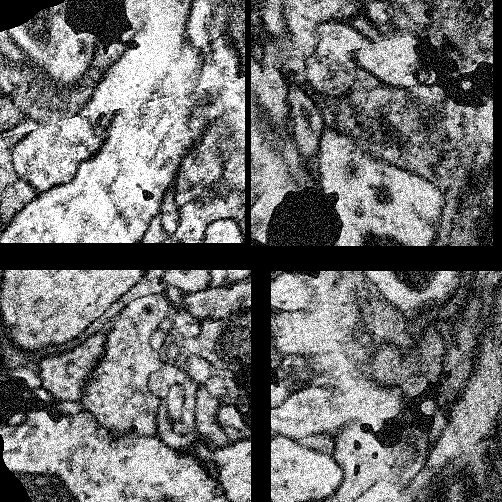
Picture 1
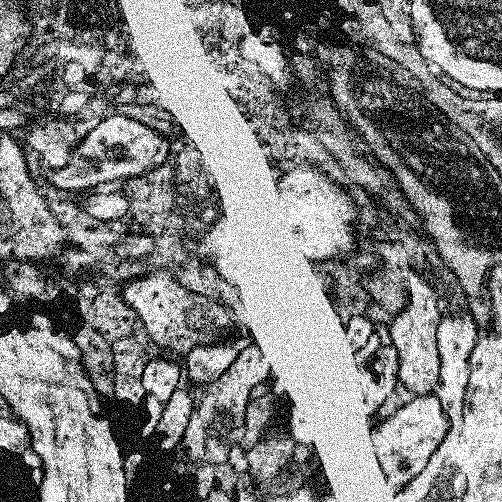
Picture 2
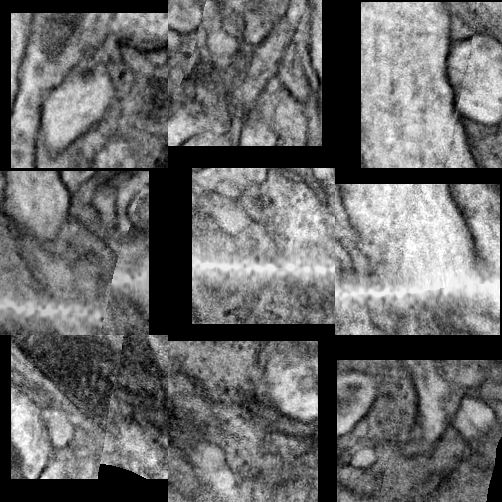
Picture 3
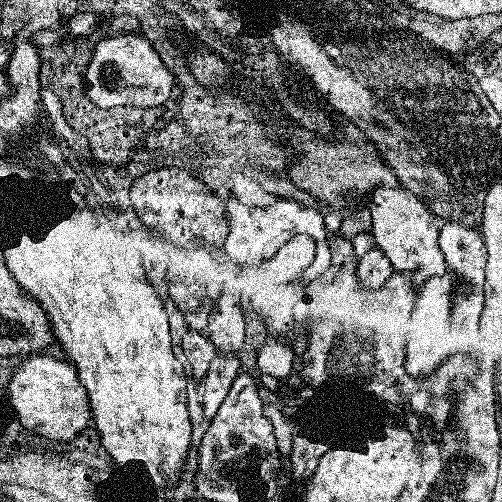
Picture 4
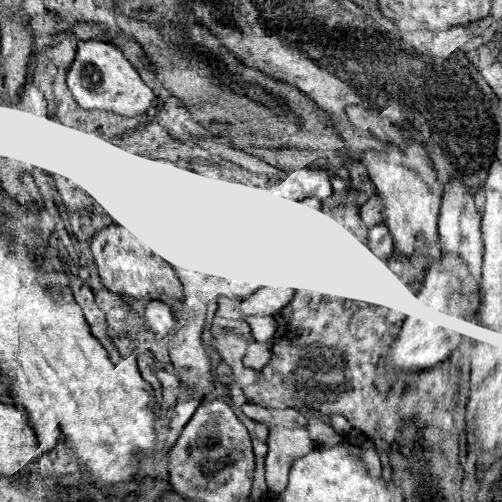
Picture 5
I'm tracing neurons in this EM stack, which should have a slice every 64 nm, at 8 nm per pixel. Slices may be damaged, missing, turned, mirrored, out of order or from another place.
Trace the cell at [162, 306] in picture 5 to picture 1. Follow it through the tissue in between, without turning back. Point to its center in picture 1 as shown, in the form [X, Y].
[224, 238]

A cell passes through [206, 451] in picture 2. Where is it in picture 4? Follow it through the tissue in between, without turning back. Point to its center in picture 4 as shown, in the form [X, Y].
[299, 253]

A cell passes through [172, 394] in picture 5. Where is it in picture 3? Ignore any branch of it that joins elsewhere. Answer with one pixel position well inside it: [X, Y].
[296, 82]

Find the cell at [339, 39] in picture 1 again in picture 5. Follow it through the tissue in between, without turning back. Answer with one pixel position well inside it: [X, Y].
[105, 78]

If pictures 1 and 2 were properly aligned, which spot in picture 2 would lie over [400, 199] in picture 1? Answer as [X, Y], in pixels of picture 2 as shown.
[305, 190]

